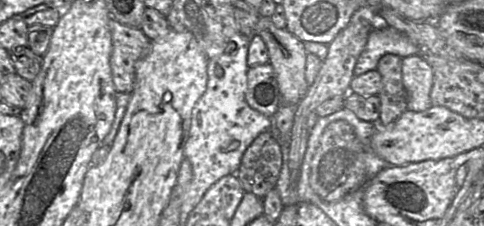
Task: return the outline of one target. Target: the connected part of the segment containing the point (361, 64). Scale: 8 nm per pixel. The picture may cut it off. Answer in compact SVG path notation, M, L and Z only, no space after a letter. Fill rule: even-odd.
M382 21L379 24L369 34L367 44L356 62L354 76L376 69L380 59L386 54L405 58L425 50L397 29L384 25Z

